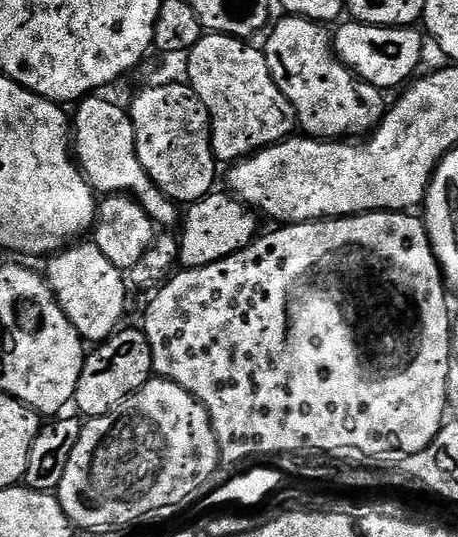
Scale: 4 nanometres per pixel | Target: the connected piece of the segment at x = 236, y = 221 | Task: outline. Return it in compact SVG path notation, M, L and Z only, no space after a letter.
M214 191L209 196L203 198L201 201L195 201L188 206L186 215L183 217L183 225L185 221L185 230L179 233L179 240L181 242L181 260L180 264L187 269L194 269L195 267L203 267L215 263L219 259L227 259L232 253L238 253L239 250L245 249L258 236L257 220L258 214L254 212L250 206L245 202L237 200L236 197L230 195L228 192Z

